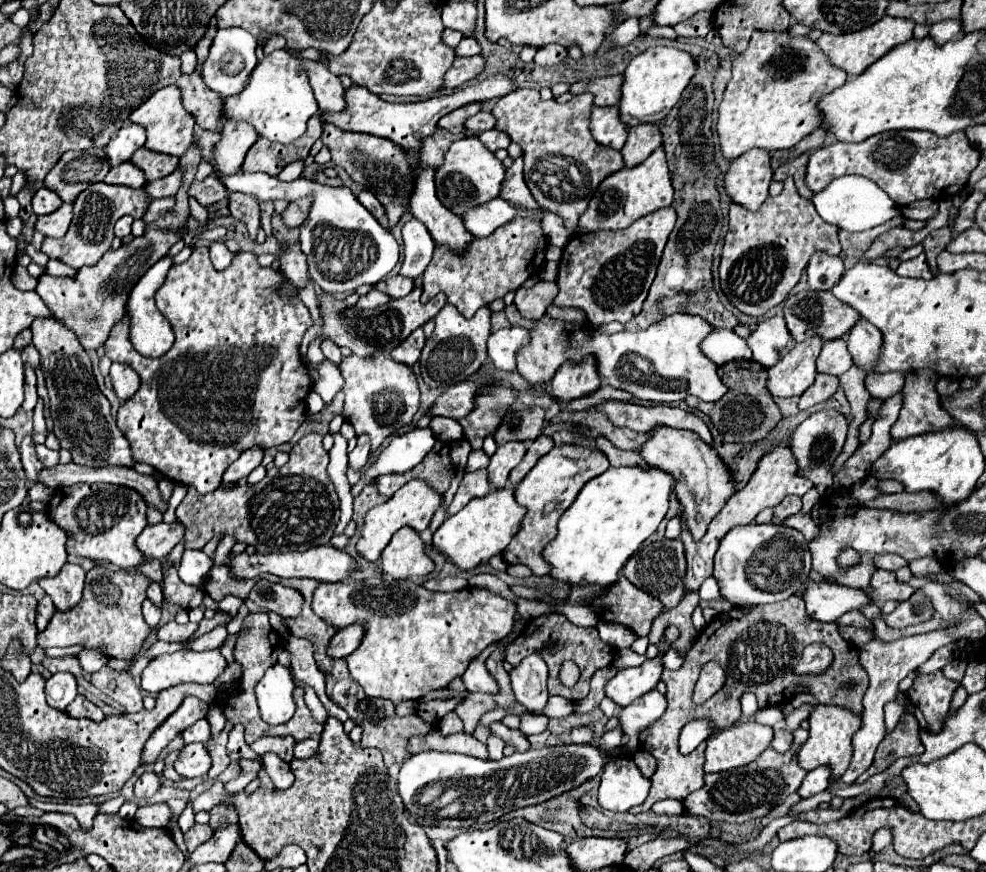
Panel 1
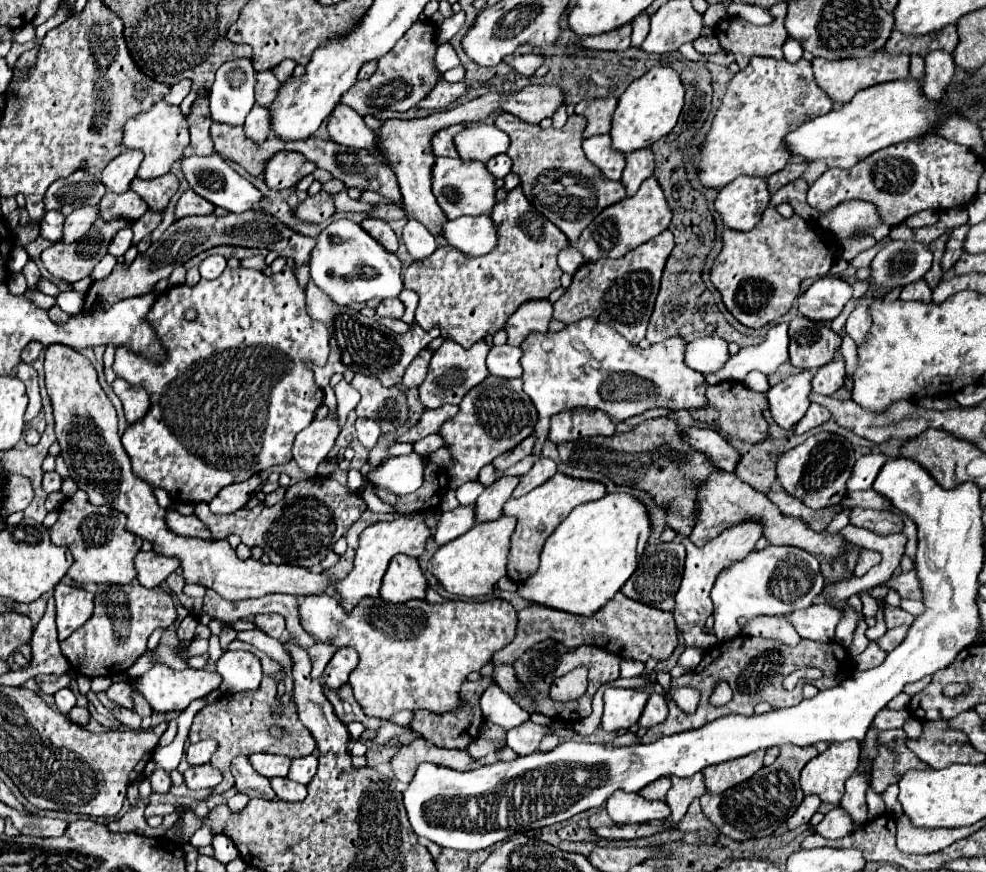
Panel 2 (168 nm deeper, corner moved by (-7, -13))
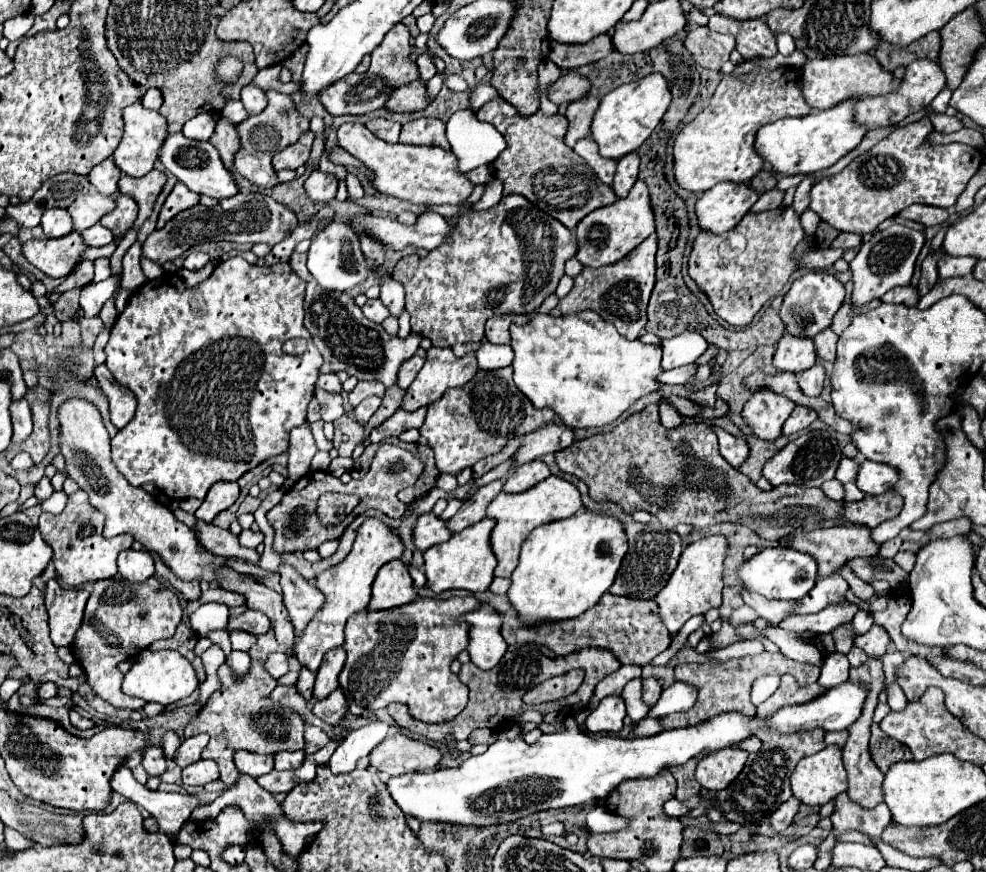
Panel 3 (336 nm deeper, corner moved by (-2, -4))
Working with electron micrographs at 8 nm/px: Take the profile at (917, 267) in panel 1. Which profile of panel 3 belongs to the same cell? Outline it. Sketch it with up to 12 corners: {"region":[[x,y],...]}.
{"region":[[912,286],[894,288],[880,300],[884,304],[916,306],[918,294]]}

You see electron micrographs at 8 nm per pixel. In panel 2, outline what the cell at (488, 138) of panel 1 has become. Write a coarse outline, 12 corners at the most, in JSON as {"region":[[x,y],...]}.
{"region":[[505,153],[489,159],[487,167],[497,179],[511,171],[509,155]]}

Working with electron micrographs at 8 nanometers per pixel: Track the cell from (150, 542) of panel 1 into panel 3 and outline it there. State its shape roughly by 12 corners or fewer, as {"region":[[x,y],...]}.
{"region":[[146,550],[118,556],[118,574],[130,582],[154,576],[154,560]]}

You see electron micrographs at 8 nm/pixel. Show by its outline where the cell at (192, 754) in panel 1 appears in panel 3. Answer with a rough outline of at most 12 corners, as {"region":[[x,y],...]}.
{"region":[[212,760],[194,762],[182,770],[182,782],[202,786],[220,778]]}

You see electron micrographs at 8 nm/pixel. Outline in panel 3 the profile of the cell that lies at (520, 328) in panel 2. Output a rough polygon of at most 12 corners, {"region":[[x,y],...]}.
{"region":[[492,316],[484,336],[492,344],[508,344],[510,324],[526,324],[530,316]]}

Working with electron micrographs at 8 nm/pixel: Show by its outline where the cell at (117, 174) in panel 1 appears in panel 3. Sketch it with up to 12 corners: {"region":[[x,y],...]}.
{"region":[[118,196],[118,206],[100,224],[114,242],[132,228],[138,208],[130,198]]}

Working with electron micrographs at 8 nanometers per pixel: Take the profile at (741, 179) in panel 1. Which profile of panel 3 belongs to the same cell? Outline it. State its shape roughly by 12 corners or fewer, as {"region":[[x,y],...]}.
{"region":[[720,182],[698,198],[698,226],[724,234],[758,194]]}

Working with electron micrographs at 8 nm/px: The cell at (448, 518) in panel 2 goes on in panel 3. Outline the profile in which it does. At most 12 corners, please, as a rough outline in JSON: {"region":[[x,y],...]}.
{"region":[[432,512],[418,516],[414,544],[418,550],[450,540],[452,532]]}

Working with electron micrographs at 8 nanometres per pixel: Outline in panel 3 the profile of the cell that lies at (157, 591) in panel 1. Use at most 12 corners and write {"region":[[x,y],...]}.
{"region":[[144,650],[122,692],[164,706],[198,688],[174,650]]}

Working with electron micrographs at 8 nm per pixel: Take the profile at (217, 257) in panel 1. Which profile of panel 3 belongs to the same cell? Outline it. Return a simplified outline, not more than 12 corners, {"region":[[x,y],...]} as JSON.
{"region":[[190,252],[184,268],[200,270],[210,262],[204,252]]}

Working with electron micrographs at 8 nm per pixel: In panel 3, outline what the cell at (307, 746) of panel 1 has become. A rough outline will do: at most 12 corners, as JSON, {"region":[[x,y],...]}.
{"region":[[304,750],[274,756],[274,770],[294,770],[304,762]]}

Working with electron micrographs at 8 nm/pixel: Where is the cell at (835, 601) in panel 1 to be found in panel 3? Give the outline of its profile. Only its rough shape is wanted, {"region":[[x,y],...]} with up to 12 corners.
{"region":[[740,590],[742,600],[762,618],[778,624],[794,610],[794,602],[768,600]]}

